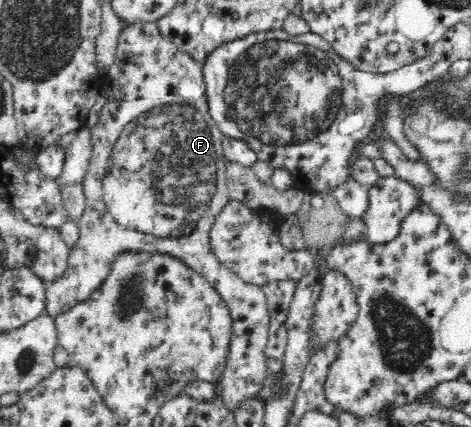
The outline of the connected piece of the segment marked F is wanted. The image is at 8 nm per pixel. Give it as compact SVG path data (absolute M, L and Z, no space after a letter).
M124 23L122 36L120 36L120 40L118 40L116 60L114 60L114 65L107 70L106 76L103 79L110 101L103 107L98 122L96 122L94 126L89 127L92 137L92 160L90 166L88 166L88 174L86 174L86 178L84 178L84 182L82 182L84 194L86 195L86 208L78 224L78 242L76 242L74 249L70 249L66 273L60 279L55 280L54 283L46 283L47 304L45 312L55 317L61 312L66 312L68 309L73 308L78 303L88 300L94 292L98 291L98 288L102 287L105 280L111 276L114 262L120 256L126 255L127 253L162 254L181 261L183 264L186 264L187 267L192 268L192 270L204 277L210 286L221 295L221 298L226 302L226 305L230 309L230 314L233 317L234 327L232 341L230 343L230 354L228 362L226 362L226 368L222 372L224 375L224 382L222 382L224 390L222 390L222 396L226 405L235 411L246 398L251 398L251 401L253 399L257 400L258 389L261 387L261 380L265 375L264 347L266 342L268 342L270 315L267 309L267 299L261 288L247 284L244 280L240 280L240 278L232 273L226 266L223 266L213 254L209 241L210 229L213 227L217 216L222 212L224 206L228 204L230 198L227 193L227 178L225 175L227 161L223 153L223 142L226 136L223 135L222 131L216 126L212 115L209 113L206 83L204 82L204 68L203 61L197 61L193 56L179 49L177 44L170 42L162 36L157 23Z

